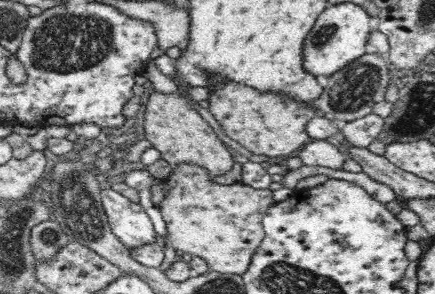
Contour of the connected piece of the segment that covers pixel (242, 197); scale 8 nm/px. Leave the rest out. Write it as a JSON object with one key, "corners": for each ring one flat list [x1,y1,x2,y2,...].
{"corners":[[192,162,171,166,171,174,161,179,167,192,158,208,167,230,163,236,164,261,158,268,165,270,170,267,173,261,179,259,177,252,184,252,205,260,211,271,245,273,251,257,265,237,263,215,276,204,272,192,250,188,244,183,219,184,215,182,216,176]]}

